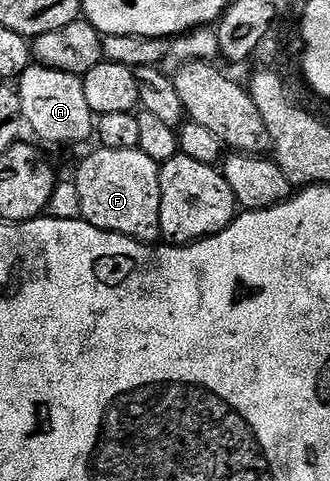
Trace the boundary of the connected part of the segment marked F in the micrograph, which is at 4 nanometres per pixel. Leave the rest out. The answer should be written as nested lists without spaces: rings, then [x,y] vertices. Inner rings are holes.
[[[96,149],[77,167],[75,182],[79,189],[81,218],[95,229],[126,235],[141,243],[156,244],[161,239],[161,168],[154,159],[147,157],[140,149]]]

